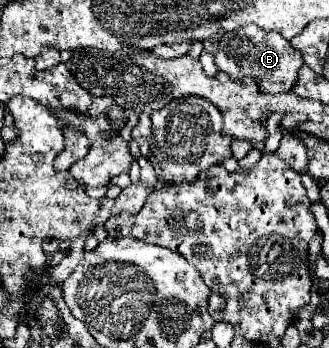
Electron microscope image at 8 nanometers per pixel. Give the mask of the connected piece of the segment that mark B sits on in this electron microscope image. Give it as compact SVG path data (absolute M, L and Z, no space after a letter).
M243 26L235 32L225 32L219 44L219 54L215 56L215 64L219 70L229 74L231 78L255 78L259 90L263 94L287 92L297 82L297 72L305 64L299 50L295 50L289 40L281 34L271 34L259 26Z

